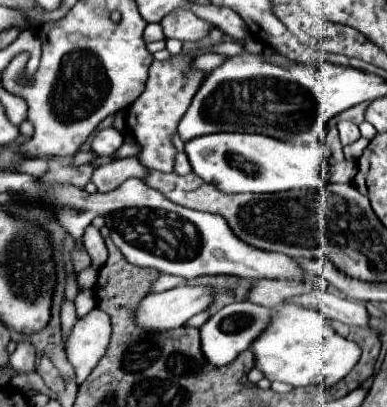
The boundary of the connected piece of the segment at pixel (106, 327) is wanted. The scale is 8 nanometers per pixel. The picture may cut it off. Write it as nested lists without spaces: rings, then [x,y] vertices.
[[[94,307],[86,317],[78,319],[66,339],[66,355],[76,369],[76,381],[82,383],[104,355],[110,339],[110,319]]]

